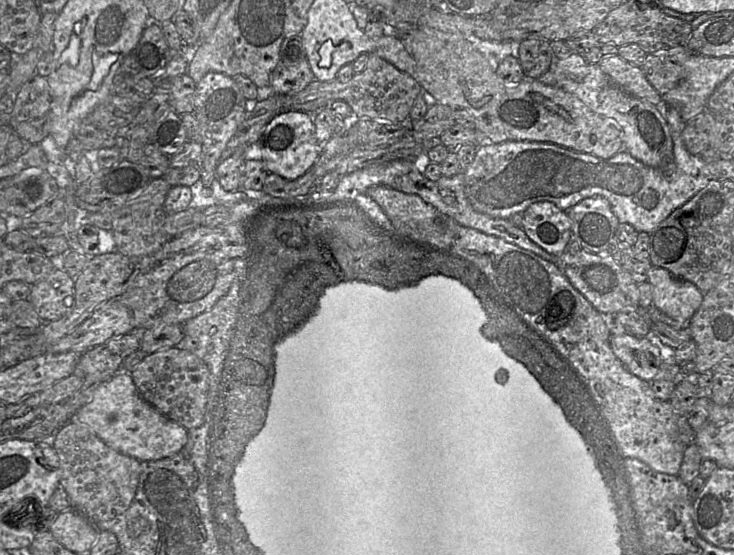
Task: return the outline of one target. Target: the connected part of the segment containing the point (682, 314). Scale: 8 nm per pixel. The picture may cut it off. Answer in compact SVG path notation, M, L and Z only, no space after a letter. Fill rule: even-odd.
M652 266L647 282L652 285L653 306L680 322L687 323L702 303L703 294L695 284L676 279L664 268Z

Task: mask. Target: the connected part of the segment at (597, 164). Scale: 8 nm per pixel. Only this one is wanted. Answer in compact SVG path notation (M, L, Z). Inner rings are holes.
M662 101L656 106L664 110L673 140L673 157L665 168L648 166L626 151L602 159L551 143L484 142L478 147L474 160L464 169L466 196L476 211L502 219L524 213L537 202L552 202L568 211L586 198L601 196L608 200L620 223L632 225L637 232L651 233L711 179L699 156L692 155L683 142L686 122L678 110L667 107Z

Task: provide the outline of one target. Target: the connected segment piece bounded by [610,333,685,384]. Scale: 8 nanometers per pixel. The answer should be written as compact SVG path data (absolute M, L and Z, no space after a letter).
M614 333L611 347L625 368L639 378L651 382L656 378L665 378L675 384L684 376L667 356L665 350L651 337L636 337L627 333Z

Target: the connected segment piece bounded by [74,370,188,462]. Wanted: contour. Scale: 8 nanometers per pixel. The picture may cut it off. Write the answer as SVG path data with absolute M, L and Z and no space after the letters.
M120 370L101 382L94 390L89 402L75 413L74 417L88 428L110 448L133 457L138 461L159 460L176 454L187 442L188 431L172 421L148 403L138 392L131 374Z

